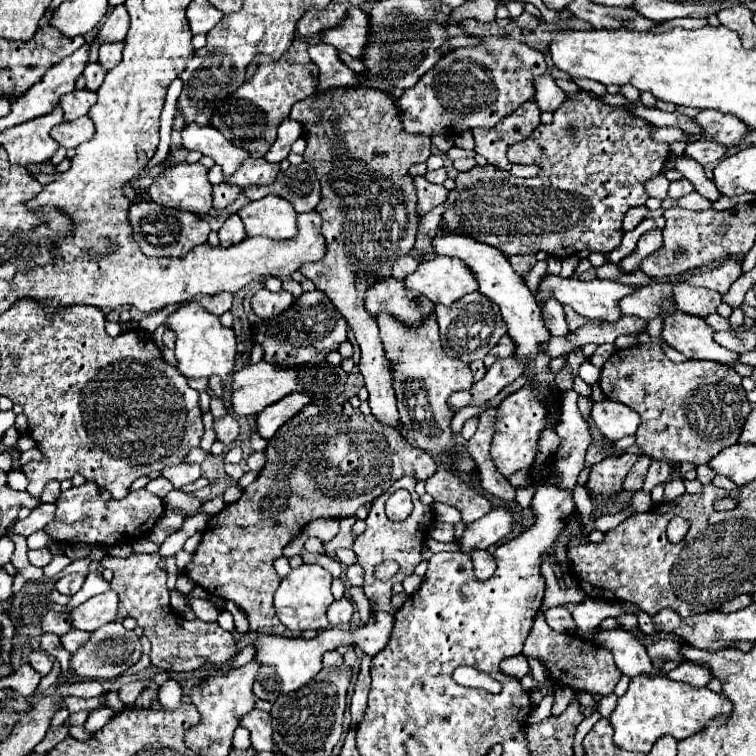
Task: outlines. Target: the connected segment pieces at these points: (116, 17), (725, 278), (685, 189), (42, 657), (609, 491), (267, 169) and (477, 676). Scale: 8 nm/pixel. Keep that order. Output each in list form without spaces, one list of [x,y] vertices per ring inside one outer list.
[[[117,5],[109,13],[109,17],[103,23],[103,27],[99,29],[97,41],[99,43],[117,43],[117,41],[123,41],[125,33],[127,33],[127,27],[129,27],[129,15],[125,11],[125,5]]]
[[[727,259],[711,271],[691,275],[687,281],[691,285],[697,285],[697,287],[707,287],[707,289],[715,289],[719,293],[725,293],[729,289],[729,285],[739,277],[739,273],[741,273],[741,261],[739,259]]]
[[[679,179],[679,181],[673,181],[673,183],[671,183],[671,187],[669,187],[669,197],[677,199],[677,197],[687,195],[687,193],[691,193],[691,191],[695,191],[695,187],[691,185],[691,181],[689,181],[689,179]]]
[[[33,651],[31,653],[31,665],[33,665],[33,669],[39,673],[39,675],[47,675],[49,671],[51,671],[51,657],[47,655],[47,653],[41,653],[41,651]]]
[[[621,453],[617,459],[611,457],[603,459],[601,463],[593,465],[587,481],[587,489],[595,491],[597,497],[605,497],[605,495],[611,497],[613,493],[621,491],[621,481],[635,461],[637,457],[633,453]]]
[[[245,159],[245,163],[235,171],[235,175],[225,177],[225,183],[233,183],[241,189],[253,185],[269,185],[279,173],[279,163],[269,163],[267,159]]]
[[[457,667],[453,671],[453,681],[463,685],[463,687],[481,687],[489,693],[499,693],[501,691],[501,685],[495,679],[481,673],[479,669],[471,669],[471,667]]]

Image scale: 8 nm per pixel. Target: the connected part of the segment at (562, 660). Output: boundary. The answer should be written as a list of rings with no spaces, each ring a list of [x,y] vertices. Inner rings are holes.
[[[541,611],[537,613],[535,623],[529,631],[529,637],[523,647],[523,655],[539,659],[557,683],[565,683],[573,691],[607,693],[609,695],[609,693],[613,693],[613,689],[621,677],[621,671],[617,671],[617,665],[613,663],[613,655],[607,649],[593,645],[591,641],[579,639],[577,635],[565,635],[565,633],[553,631],[545,623],[545,617]]]

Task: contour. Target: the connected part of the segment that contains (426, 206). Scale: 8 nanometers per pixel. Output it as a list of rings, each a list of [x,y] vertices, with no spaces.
[[[415,177],[413,185],[417,191],[417,211],[421,215],[431,211],[433,207],[445,203],[445,199],[447,199],[447,189],[443,185],[429,183],[425,177]]]

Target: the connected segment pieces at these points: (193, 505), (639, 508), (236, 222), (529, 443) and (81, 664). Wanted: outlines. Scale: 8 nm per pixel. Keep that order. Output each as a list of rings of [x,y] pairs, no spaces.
[[[175,489],[163,499],[163,503],[169,509],[175,509],[175,511],[185,513],[185,517],[193,517],[201,509],[201,499],[197,499],[193,493],[175,491]]]
[[[637,491],[637,493],[631,497],[631,501],[629,501],[627,507],[633,507],[635,513],[645,513],[645,511],[649,511],[649,509],[653,507],[651,495],[647,495],[647,493],[643,493],[643,491]]]
[[[235,213],[235,215],[229,215],[229,219],[225,221],[225,225],[219,229],[221,245],[223,245],[223,247],[237,245],[237,243],[241,243],[245,237],[247,237],[247,233],[245,233],[245,225],[241,223],[241,217],[239,217],[237,213]]]
[[[521,387],[519,391],[507,395],[501,401],[501,405],[497,407],[497,425],[491,441],[491,459],[501,475],[509,477],[517,469],[531,467],[537,453],[539,433],[545,429],[545,423],[547,423],[545,409],[547,409],[545,403],[541,403],[541,399],[537,399],[529,387]]]
[[[113,621],[93,631],[89,643],[85,643],[75,655],[71,655],[71,669],[81,677],[113,679],[123,671],[127,671],[127,667],[135,665],[139,657],[141,657],[141,643],[135,631],[127,631],[119,621]]]

